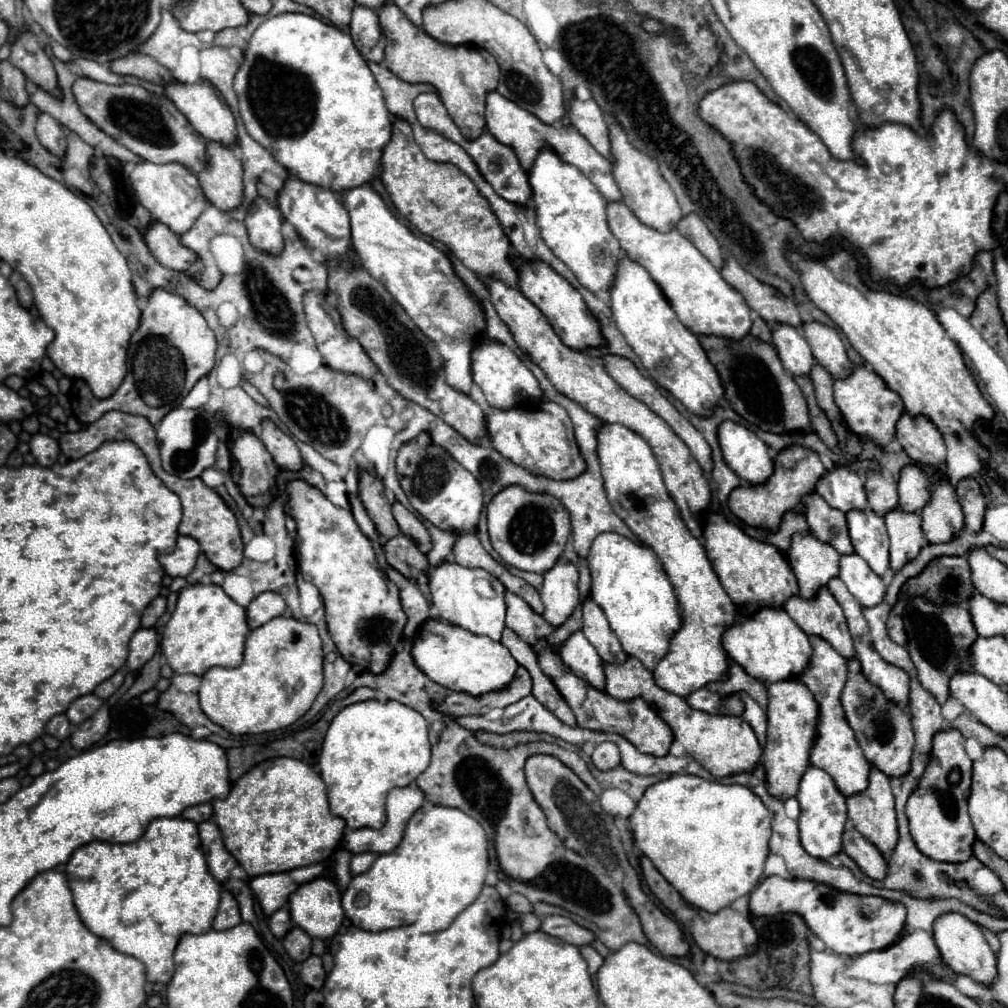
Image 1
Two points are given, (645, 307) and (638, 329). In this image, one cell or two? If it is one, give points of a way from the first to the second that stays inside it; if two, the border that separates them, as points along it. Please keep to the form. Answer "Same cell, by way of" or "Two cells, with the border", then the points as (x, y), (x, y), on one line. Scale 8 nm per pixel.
Same cell, by way of (644, 319)

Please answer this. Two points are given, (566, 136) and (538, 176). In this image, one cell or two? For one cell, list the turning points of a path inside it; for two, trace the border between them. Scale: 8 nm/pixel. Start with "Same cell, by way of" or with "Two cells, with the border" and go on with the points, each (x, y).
Two cells, with the border (528, 172), (531, 171), (539, 153), (545, 149), (550, 149), (565, 163), (577, 167), (597, 187), (599, 193), (603, 195), (608, 203)

